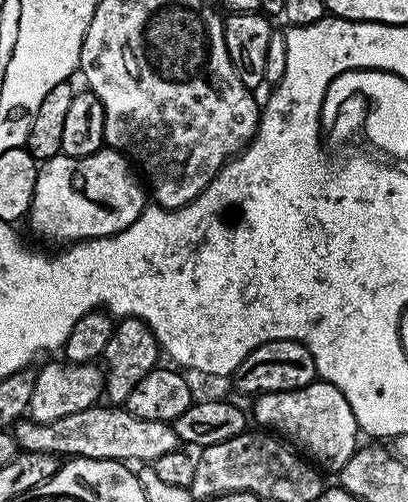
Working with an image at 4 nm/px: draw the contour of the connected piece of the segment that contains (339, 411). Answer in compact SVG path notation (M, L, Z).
M315 381L291 391L262 393L253 400L252 419L258 422L255 424L259 428L289 441L313 457L326 473L342 471L360 446L360 432L352 405L348 405L344 393L340 393L336 385L325 381Z

